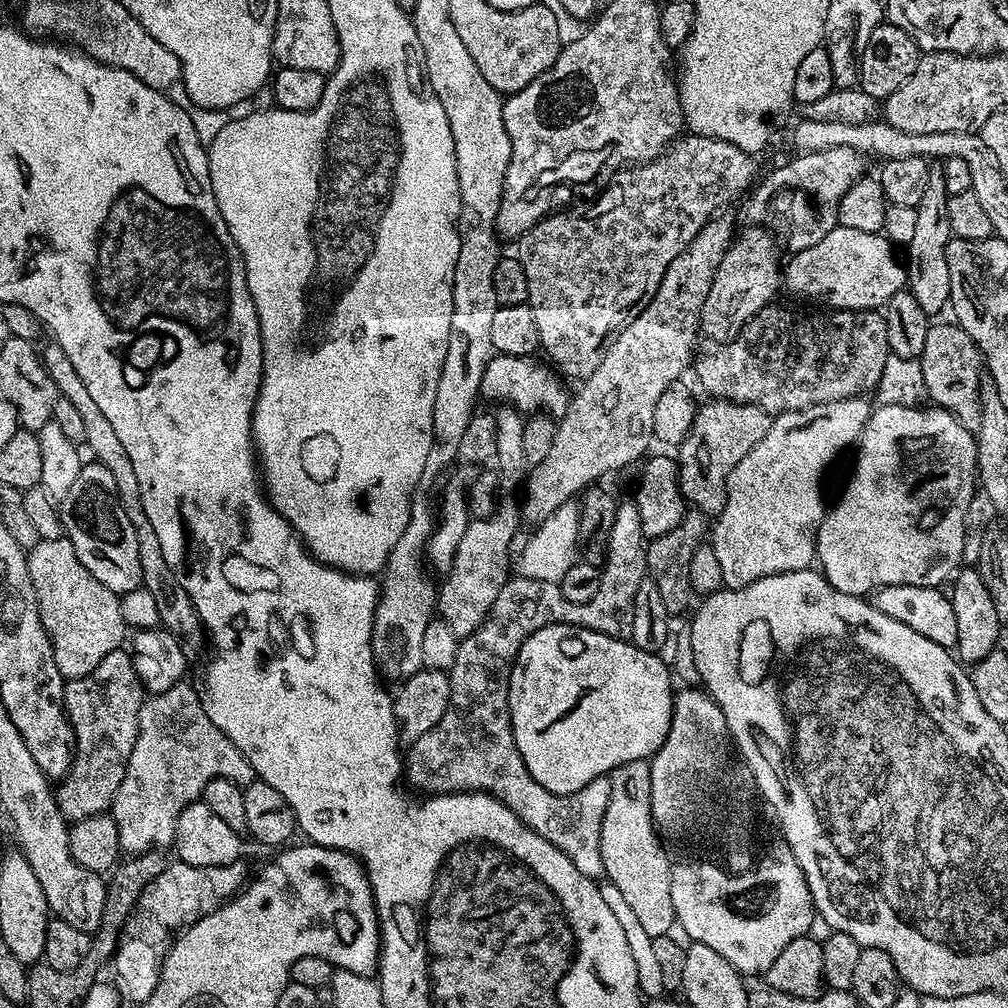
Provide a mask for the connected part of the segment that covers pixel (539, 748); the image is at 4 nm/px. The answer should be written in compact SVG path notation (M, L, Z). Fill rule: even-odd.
M551 624L526 638L518 650L516 660L512 663L512 673L508 683L508 705L510 706L510 722L512 723L512 733L518 754L526 766L526 770L546 790L554 794L574 794L582 790L590 782L594 782L599 776L608 776L618 766L626 762L635 760L648 760L656 755L656 751L666 742L666 734L670 730L672 721L672 698L674 695L673 673L669 665L660 661L661 657L654 652L642 650L631 639L619 640L613 636L607 636L601 632L595 632L589 628L580 628L576 624Z

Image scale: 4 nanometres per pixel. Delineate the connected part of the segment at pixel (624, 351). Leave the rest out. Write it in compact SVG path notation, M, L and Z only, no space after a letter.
M732 210L717 212L706 222L706 226L702 226L702 230L698 230L690 246L686 246L686 250L682 250L682 254L678 254L678 258L674 258L670 266L666 266L666 274L662 274L662 282L646 310L642 310L642 314L638 314L638 318L634 318L634 322L624 327L609 343L594 374L590 374L581 383L584 385L574 392L568 401L567 410L559 417L554 443L550 445L546 458L532 468L525 479L522 512L527 519L528 516L533 522L546 519L550 514L554 514L554 510L558 510L558 506L569 503L577 494L583 493L584 489L603 481L600 479L607 472L616 472L619 468L634 463L636 459L639 461L649 451L647 448L654 444L654 406L658 406L658 398L666 394L668 387L683 377L680 375L683 374L684 367L693 363L692 347L695 346L700 332L700 315L706 296L710 293L718 266L733 244L737 232L736 216Z

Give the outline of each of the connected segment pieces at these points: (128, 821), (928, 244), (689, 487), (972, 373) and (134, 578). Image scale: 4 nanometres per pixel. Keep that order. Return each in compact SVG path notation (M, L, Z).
M181 682L170 686L170 690L157 692L145 699L140 711L140 729L136 735L136 745L128 759L126 774L122 778L122 786L118 786L118 794L114 794L114 802L110 814L118 826L118 842L120 851L124 854L139 854L153 850L164 850L176 839L176 827L178 826L178 814L186 810L186 806L197 803L203 797L206 790L206 782L214 778L226 778L238 785L251 784L257 779L257 774L250 766L250 762L210 722L210 714L206 714L201 693L196 692L188 685Z
M938 162L929 165L930 175L929 181L926 182L925 193L922 194L922 199L916 205L916 213L918 214L919 230L918 245L920 250L918 252L918 260L910 263L906 268L906 284L912 292L914 298L918 300L918 305L922 306L929 318L935 317L935 312L940 312L949 307L952 295L950 294L950 266L946 266L946 246L952 238L952 227L949 220L949 200L948 191L946 190L946 178L943 165Z
M715 398L701 403L696 409L696 417L686 438L678 445L678 463L680 466L680 489L685 501L695 511L704 512L709 518L720 515L728 497L728 479L730 470L750 454L766 430L770 430L773 417L766 410L753 404L739 404L733 400Z
M933 323L926 334L926 344L918 361L925 379L927 399L937 408L944 408L962 426L976 430L980 426L980 378L982 375L982 357L974 338L966 334L959 324Z
M98 462L85 463L80 469L74 486L70 486L70 494L66 494L64 500L59 501L60 520L64 524L64 536L74 546L78 554L78 562L106 586L106 590L117 594L123 594L141 587L144 583L142 578L142 562L138 562L138 538L134 534L134 526L130 518L126 518L126 510L122 510L122 502L118 494L118 482L114 480L114 474L106 470Z

